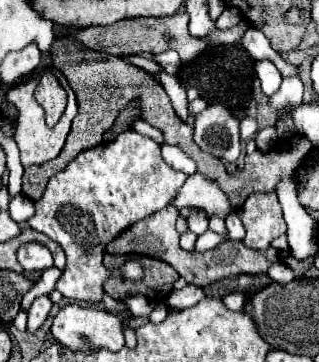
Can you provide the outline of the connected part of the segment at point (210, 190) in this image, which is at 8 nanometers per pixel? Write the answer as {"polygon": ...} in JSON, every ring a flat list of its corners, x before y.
{"polygon":[[193,174,187,178,185,186,177,192,175,202,179,210,181,208,201,208,209,216,229,216,229,202,221,202,221,192,217,192,215,186,209,186,207,180,201,174]]}

